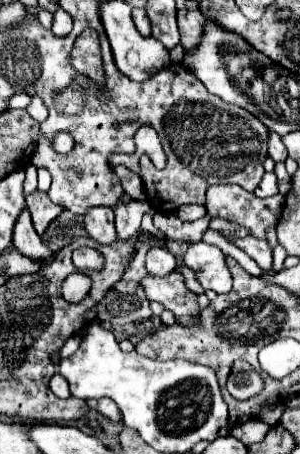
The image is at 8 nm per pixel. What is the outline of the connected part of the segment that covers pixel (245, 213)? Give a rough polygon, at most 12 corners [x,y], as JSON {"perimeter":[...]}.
{"perimeter":[[212,185],[210,217],[258,239],[278,223],[282,195],[258,199],[238,185]]}

